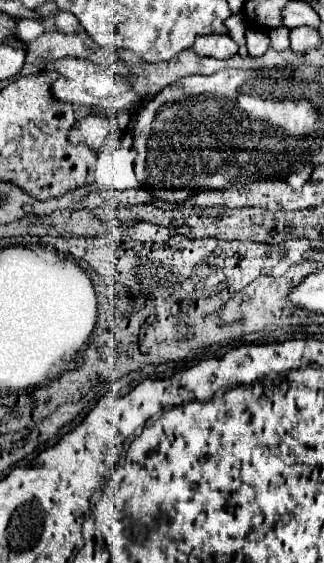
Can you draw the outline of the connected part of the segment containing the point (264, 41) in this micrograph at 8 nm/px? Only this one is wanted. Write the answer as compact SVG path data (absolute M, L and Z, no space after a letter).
M250 29L250 31L246 33L246 39L248 39L246 47L248 47L248 53L250 53L252 57L264 55L264 53L268 51L268 47L270 47L270 37L268 37L268 33L264 33L264 31Z

